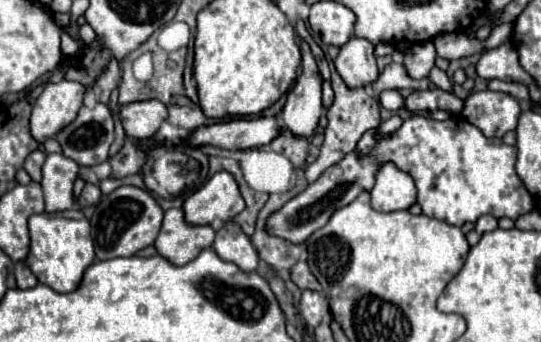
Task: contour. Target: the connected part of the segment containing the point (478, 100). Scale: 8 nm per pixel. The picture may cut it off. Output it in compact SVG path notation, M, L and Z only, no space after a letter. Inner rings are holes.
M477 91L465 99L463 117L481 129L485 137L503 137L517 127L521 103L509 93Z

